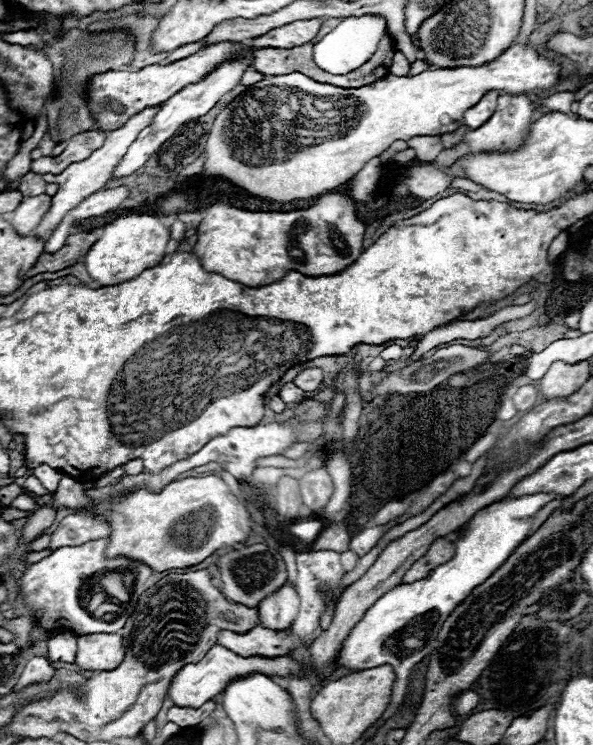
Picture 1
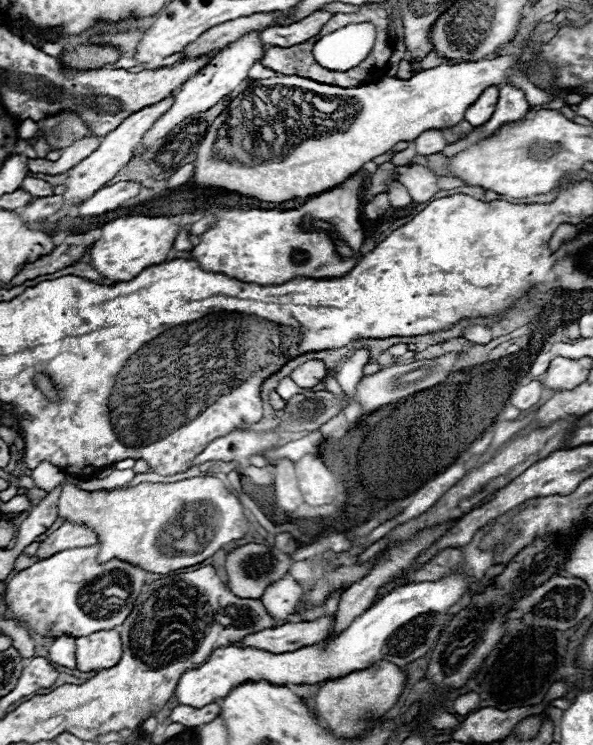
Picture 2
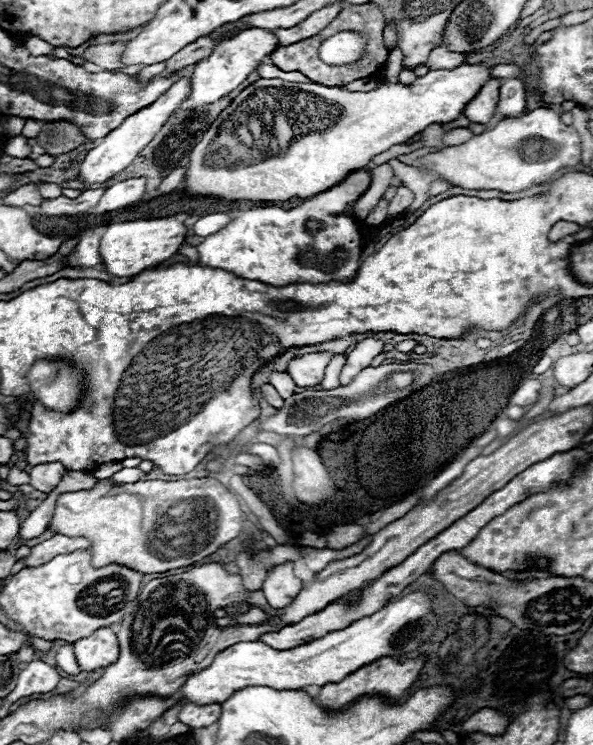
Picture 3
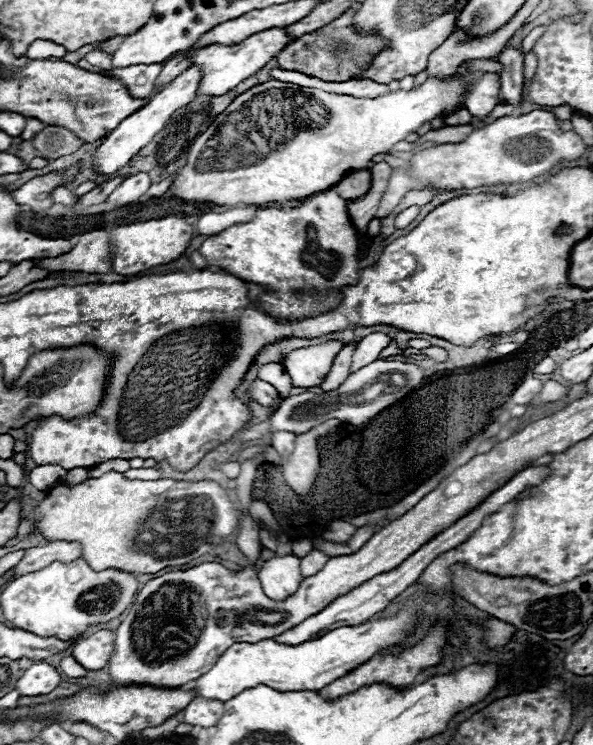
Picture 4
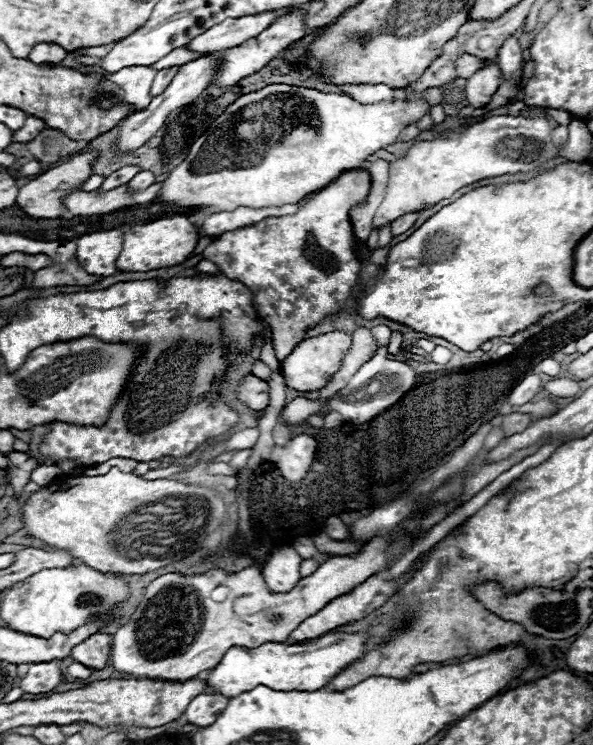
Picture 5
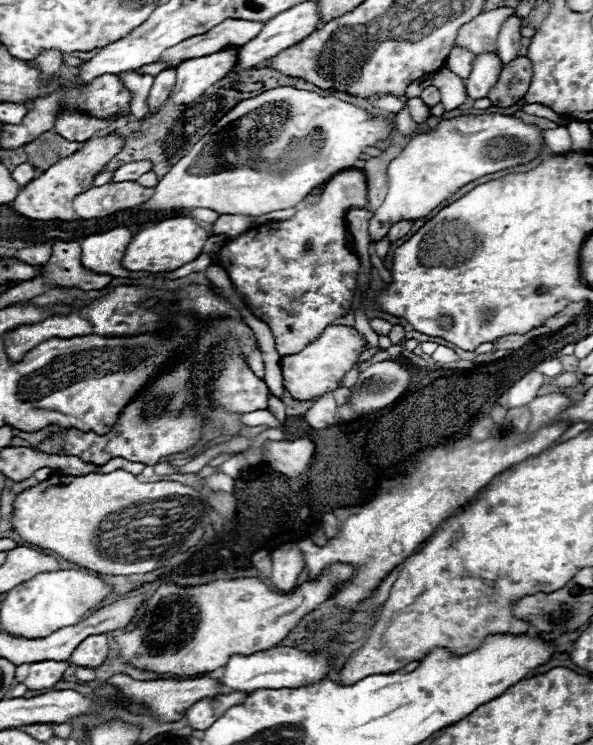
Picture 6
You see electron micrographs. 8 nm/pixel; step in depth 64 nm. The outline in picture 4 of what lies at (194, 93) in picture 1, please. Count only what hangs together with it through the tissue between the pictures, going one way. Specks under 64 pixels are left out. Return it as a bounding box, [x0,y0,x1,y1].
[194,28,290,96]

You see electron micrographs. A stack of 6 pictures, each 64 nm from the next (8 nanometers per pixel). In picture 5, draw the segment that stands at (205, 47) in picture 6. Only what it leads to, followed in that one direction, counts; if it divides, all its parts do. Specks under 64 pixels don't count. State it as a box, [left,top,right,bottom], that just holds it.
[186,4,304,52]

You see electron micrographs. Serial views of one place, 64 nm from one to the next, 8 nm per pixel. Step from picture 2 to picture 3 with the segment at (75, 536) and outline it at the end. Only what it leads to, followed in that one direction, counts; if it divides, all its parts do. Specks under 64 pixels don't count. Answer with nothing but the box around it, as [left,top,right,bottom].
[26,534,90,568]

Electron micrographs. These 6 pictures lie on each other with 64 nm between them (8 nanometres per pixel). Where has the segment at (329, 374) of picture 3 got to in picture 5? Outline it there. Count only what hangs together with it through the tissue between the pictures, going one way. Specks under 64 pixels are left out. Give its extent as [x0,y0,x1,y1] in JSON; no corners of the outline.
[320,328,374,398]

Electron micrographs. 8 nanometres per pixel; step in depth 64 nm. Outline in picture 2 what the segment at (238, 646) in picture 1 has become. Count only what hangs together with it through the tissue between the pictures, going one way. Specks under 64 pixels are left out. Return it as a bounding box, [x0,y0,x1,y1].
[232,616,334,654]

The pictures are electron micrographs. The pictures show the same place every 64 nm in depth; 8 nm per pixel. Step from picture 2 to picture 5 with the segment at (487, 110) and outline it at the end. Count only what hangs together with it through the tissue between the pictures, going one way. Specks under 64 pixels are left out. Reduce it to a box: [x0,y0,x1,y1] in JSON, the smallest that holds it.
[464,64,502,108]

